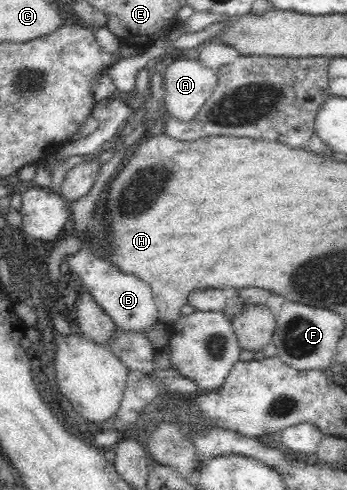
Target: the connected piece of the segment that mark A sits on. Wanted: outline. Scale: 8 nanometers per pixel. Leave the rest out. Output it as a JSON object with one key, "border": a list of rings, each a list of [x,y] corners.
{"border":[[[197,59],[174,60],[164,69],[163,91],[164,99],[161,103],[167,110],[169,117],[189,122],[201,110],[218,83],[218,76],[214,68],[203,66]]]}

